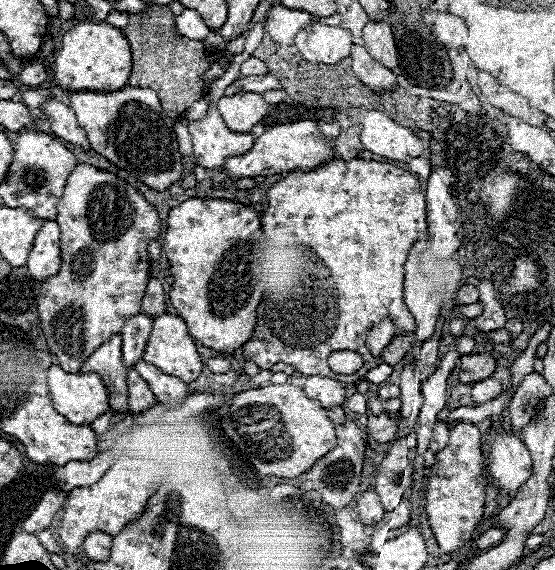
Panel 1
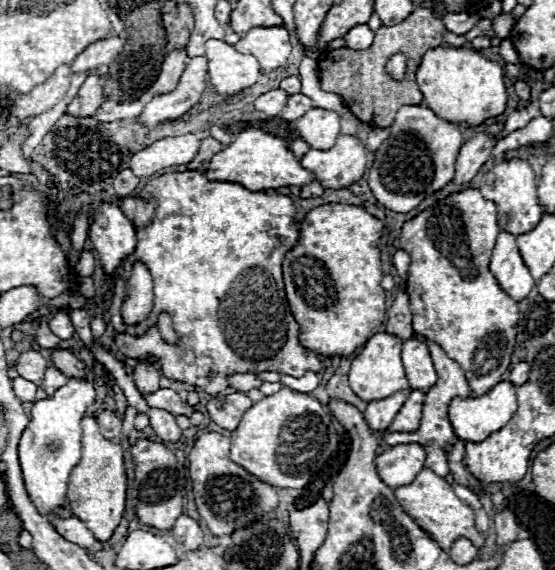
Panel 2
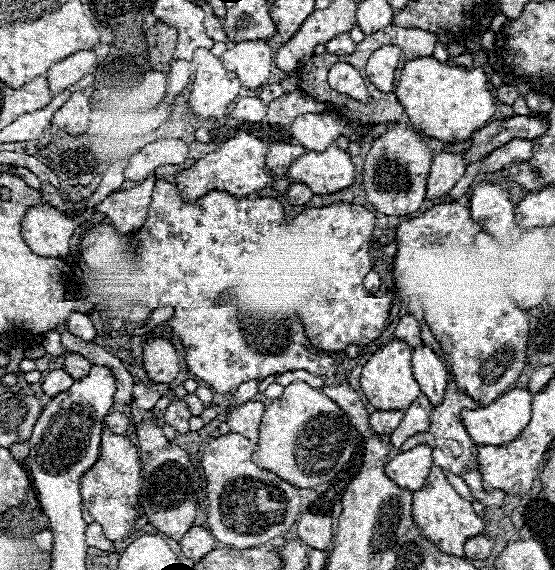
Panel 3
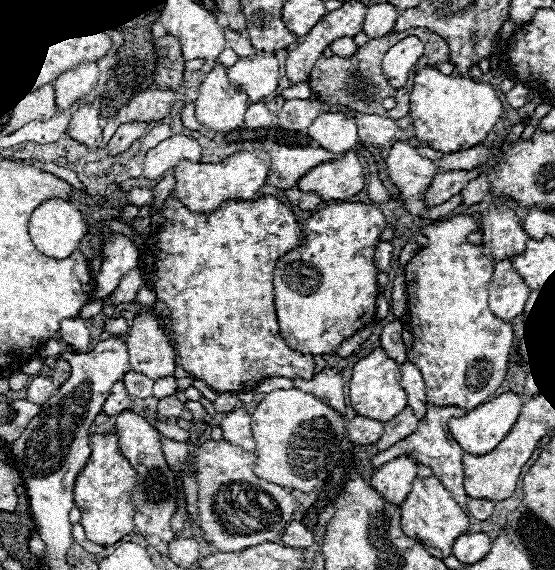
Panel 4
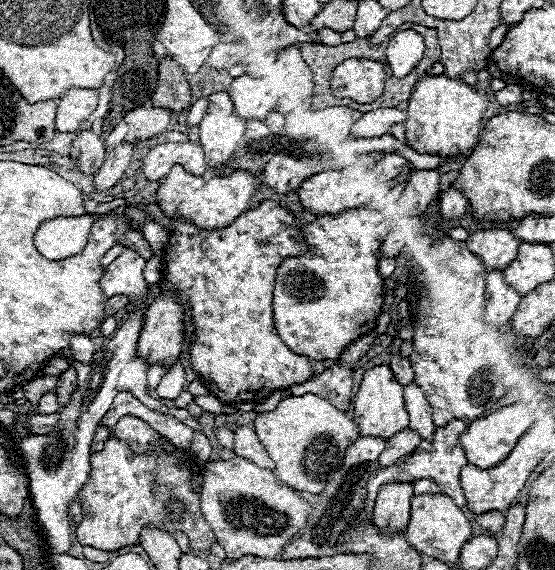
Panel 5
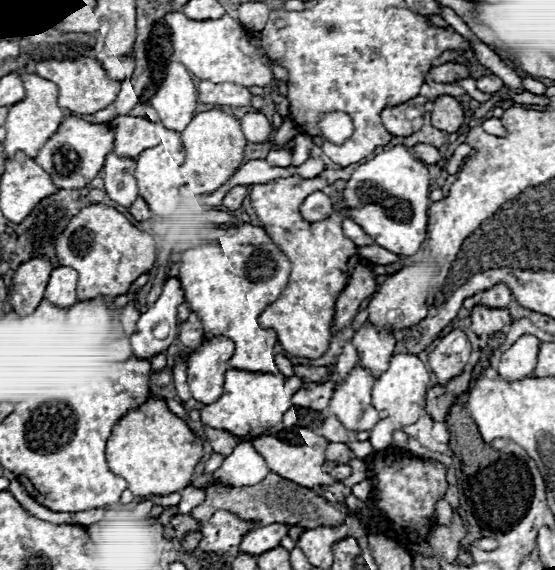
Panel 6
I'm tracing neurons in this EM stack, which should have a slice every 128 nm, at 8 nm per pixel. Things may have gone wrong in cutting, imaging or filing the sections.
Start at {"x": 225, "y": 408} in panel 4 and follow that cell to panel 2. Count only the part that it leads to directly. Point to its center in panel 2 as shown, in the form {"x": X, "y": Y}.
{"x": 244, "y": 383}

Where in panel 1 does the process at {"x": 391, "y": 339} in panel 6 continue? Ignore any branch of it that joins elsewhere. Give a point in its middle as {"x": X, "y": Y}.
{"x": 319, "y": 44}

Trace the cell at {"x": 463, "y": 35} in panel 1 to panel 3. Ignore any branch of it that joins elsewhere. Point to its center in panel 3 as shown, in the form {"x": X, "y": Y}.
{"x": 71, "y": 69}

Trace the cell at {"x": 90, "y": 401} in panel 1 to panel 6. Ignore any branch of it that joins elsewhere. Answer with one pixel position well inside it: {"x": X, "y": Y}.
{"x": 22, "y": 183}

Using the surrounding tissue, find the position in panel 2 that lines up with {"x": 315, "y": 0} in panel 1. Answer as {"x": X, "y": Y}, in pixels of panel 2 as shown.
{"x": 241, "y": 10}

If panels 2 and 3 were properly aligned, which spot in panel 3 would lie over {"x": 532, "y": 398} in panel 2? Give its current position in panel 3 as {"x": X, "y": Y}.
{"x": 545, "y": 397}

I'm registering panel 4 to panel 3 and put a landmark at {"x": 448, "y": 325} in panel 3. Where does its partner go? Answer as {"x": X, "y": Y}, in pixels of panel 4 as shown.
{"x": 435, "y": 326}

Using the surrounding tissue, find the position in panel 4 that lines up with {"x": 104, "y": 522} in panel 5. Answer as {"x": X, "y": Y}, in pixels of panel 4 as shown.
{"x": 99, "y": 515}

